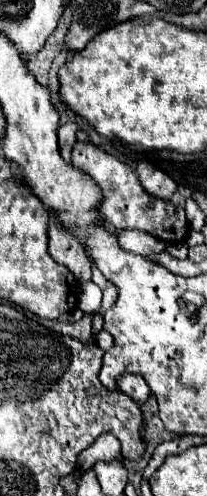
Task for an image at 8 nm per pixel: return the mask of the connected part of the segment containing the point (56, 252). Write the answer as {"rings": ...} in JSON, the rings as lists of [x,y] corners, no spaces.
{"rings":[[[51,224],[49,228],[49,254],[55,262],[67,266],[81,282],[91,278],[91,258],[87,256],[83,242],[59,224]]]}

